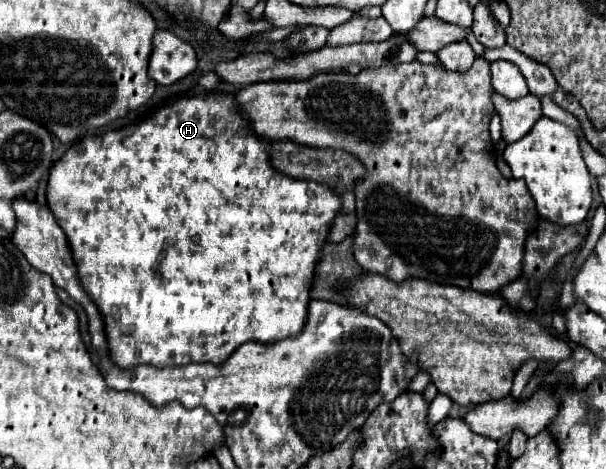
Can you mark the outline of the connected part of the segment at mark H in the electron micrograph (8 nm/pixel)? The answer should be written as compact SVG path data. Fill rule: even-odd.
M210 94L206 98L202 96L190 96L190 98L178 98L174 102L168 102L164 106L160 106L154 114L150 114L146 120L142 120L140 124L134 124L130 128L122 128L122 130L108 130L104 134L94 134L94 136L84 136L80 140L76 140L64 154L60 160L54 162L52 170L50 170L50 180L48 180L48 188L46 188L46 202L48 202L48 208L52 210L52 214L56 216L56 222L60 224L60 228L64 230L66 234L66 240L68 240L68 246L70 246L70 252L72 252L72 260L76 264L76 272L78 272L78 280L84 288L84 292L88 294L88 298L96 304L102 320L104 320L104 334L106 334L106 350L108 350L108 358L114 362L114 366L120 366L120 368L128 368L128 366L136 366L136 364L152 364L152 366L184 366L184 364L200 364L200 362L212 362L212 364L218 364L218 362L224 362L240 344L248 342L248 340L258 340L258 342L276 342L276 340L282 340L282 338L288 338L288 336L296 336L300 334L300 330L304 328L306 324L306 314L308 314L308 302L310 302L310 284L312 284L312 274L314 274L314 268L316 268L316 260L320 256L320 250L322 250L322 244L328 236L328 230L332 226L332 220L334 216L338 214L338 208L340 208L340 198L336 194L332 194L332 190L320 182L312 182L312 180L296 180L296 178L290 178L286 174L280 174L272 168L270 164L270 144L262 138L258 138L252 128L250 128L250 122L240 114L240 108L236 106L236 100L234 100L234 94ZM126 328L132 328L132 334L124 334Z

